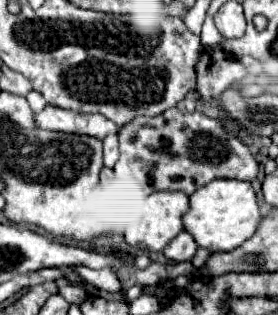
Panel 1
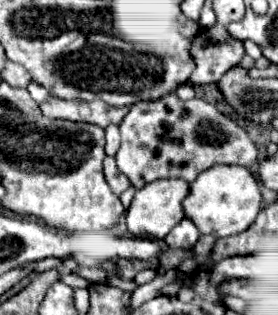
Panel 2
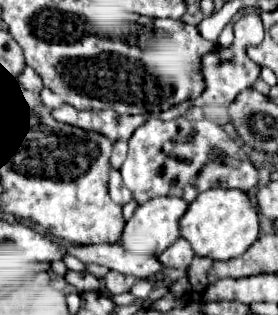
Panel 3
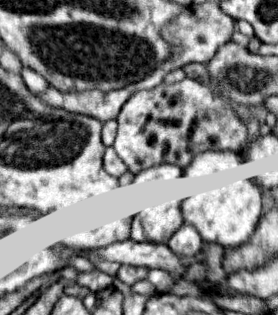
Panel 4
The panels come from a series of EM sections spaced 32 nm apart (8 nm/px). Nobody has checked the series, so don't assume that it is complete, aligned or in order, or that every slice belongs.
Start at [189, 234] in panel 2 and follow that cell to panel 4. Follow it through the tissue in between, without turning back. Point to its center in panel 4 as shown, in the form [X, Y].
[186, 242]

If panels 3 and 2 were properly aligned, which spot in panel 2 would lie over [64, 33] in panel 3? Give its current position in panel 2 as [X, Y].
[45, 28]

